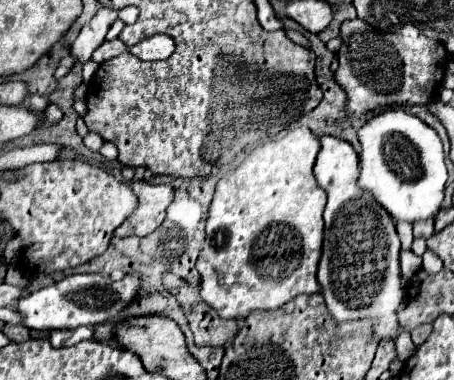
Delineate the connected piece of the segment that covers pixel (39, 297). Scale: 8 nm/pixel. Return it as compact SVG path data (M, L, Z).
M72 274L58 282L32 292L16 302L16 310L22 316L22 324L32 330L64 330L78 326L94 326L108 318L114 318L136 296L140 280L136 274L128 274L122 280L112 280L102 274Z

